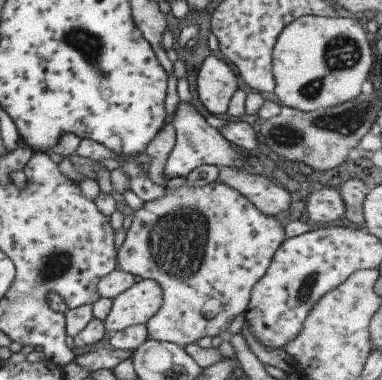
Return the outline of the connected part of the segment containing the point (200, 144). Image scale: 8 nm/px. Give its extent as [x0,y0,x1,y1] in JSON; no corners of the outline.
[163,100,259,183]

